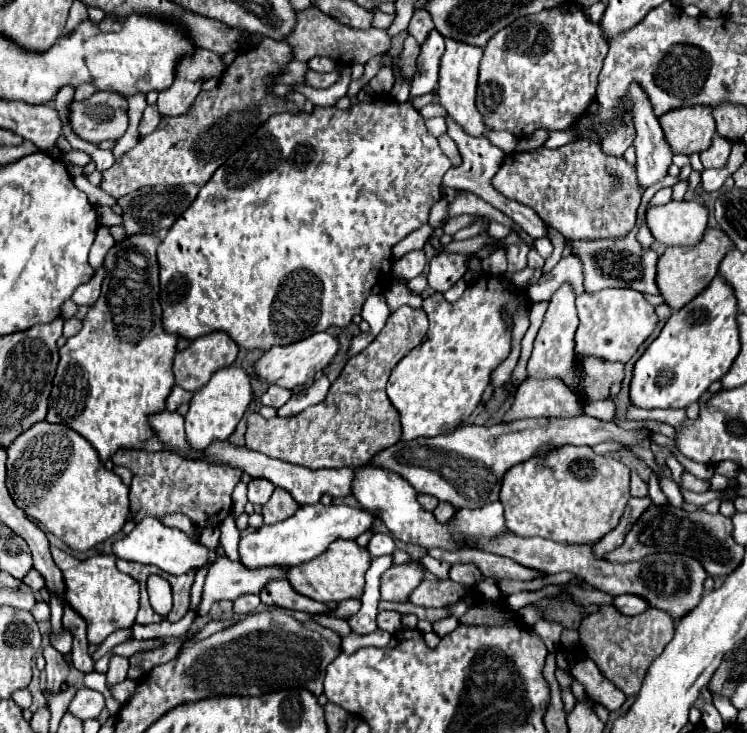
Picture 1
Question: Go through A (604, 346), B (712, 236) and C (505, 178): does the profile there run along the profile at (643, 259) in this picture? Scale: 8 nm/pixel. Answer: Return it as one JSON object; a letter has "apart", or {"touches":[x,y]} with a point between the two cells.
{"A":{"touches":[615,287]},"B":{"touches":[655,275]},"C":{"touches":[601,238]}}

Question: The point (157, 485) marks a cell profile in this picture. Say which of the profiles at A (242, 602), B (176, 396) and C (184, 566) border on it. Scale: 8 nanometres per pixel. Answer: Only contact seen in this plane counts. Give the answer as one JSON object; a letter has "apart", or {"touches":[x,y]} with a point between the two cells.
{"A":"apart","B":"apart","C":{"touches":[149,516]}}

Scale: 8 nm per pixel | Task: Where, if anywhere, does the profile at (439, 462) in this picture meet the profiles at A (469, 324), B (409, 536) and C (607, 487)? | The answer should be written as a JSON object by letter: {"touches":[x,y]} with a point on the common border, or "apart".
{"A":{"touches":[429,436]},"B":{"touches":[397,474]},"C":{"touches":[507,471]}}

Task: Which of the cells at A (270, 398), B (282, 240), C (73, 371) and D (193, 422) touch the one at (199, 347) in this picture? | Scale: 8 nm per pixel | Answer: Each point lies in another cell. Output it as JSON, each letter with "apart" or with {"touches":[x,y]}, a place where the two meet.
{"A":"apart","B":{"touches":[218,331]},"C":{"touches":[172,369]},"D":{"touches":[211,377]}}

